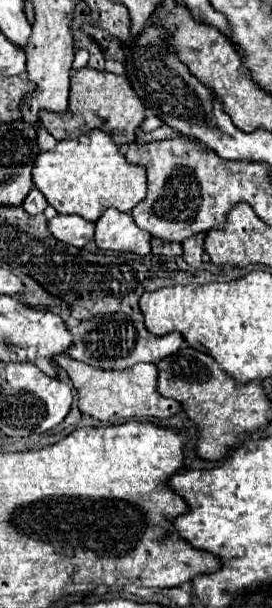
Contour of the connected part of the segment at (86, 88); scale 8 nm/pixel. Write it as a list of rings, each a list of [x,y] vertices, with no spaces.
[[[82,68],[72,72],[72,84],[70,84],[70,106],[66,114],[50,114],[40,112],[42,126],[56,138],[56,140],[68,140],[78,138],[84,132],[90,132],[94,128],[106,132],[112,136],[116,146],[130,144],[136,138],[138,126],[146,118],[146,106],[130,86],[130,80],[126,76],[110,74],[110,72],[98,72],[92,68]]]

